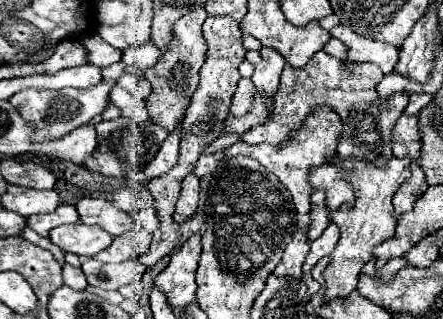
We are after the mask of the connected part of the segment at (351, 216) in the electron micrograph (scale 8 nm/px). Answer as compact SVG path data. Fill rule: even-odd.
M337 154L331 158L331 162L347 168L349 178L353 180L353 188L357 188L357 200L355 200L353 208L341 208L337 212L331 212L333 222L341 230L341 238L339 238L339 242L337 242L333 254L331 254L331 262L323 270L325 302L349 296L357 288L361 268L373 258L373 248L395 236L397 220L393 218L391 200L393 200L395 192L399 190L399 186L403 184L403 180L411 176L411 170L409 170L411 160L409 158L389 160L385 170L373 168L373 166L365 164L363 160L343 160L343 162L339 162Z

